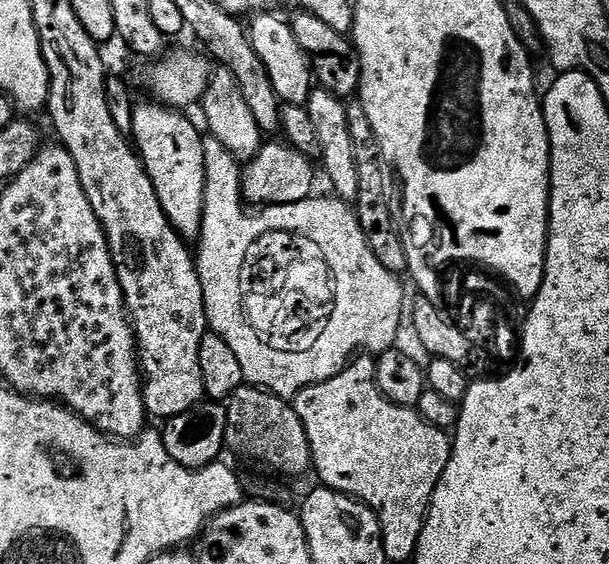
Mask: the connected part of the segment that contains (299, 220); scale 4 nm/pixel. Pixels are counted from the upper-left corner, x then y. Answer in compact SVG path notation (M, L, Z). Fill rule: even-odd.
M238 177L231 178L221 183L219 190L212 189L205 196L197 249L197 269L205 300L207 325L221 336L221 340L225 340L225 344L229 344L229 348L233 348L233 352L237 352L244 383L260 386L278 398L291 400L307 386L321 384L337 376L360 352L378 356L396 345L399 325L403 318L405 322L400 275L391 274L389 268L373 256L373 248L369 248L365 232L361 232L354 209L337 197L312 196L297 204L249 208L243 200L242 181ZM259 234L263 234L263 290L259 286L237 284L237 272L245 250ZM330 275L335 281L335 291L329 292L323 302L319 296L325 296L323 282ZM263 296L271 298L267 304L281 304L281 310L263 310Z

